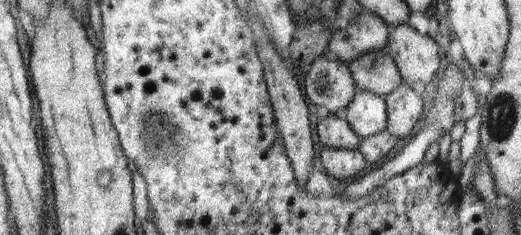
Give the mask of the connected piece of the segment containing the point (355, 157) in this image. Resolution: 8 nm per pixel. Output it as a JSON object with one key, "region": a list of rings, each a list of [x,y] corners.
{"region":[[[323,145],[319,156],[326,174],[336,183],[357,176],[367,166],[366,155],[361,154],[359,149],[329,148]]]}

